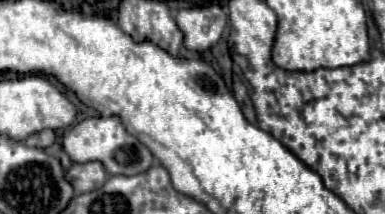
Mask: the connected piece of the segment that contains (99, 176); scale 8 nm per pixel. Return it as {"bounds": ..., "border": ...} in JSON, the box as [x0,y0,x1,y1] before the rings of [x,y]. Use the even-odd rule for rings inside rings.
{"bounds":[66,161,108,195],"border":[[[92,161],[92,163],[84,163],[84,165],[76,163],[66,171],[66,179],[70,179],[70,183],[74,183],[74,191],[76,191],[76,195],[80,195],[80,193],[100,189],[106,183],[108,173],[100,161]]]}

